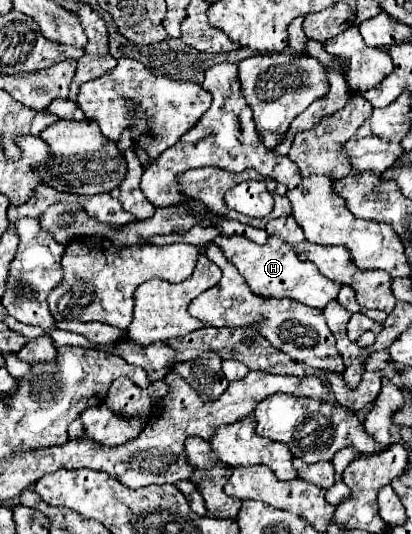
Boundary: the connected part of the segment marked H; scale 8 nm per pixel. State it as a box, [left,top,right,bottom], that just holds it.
[214,235,342,309]

